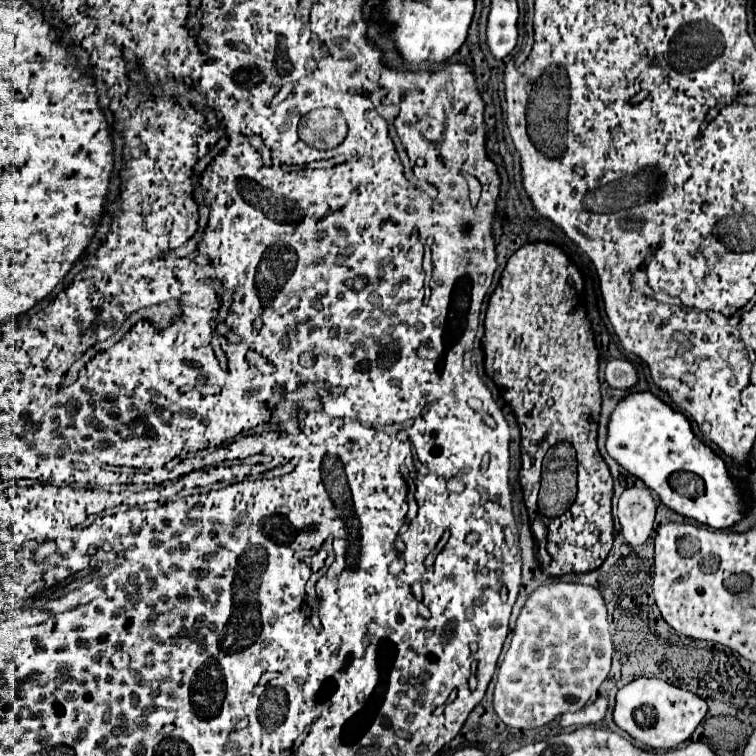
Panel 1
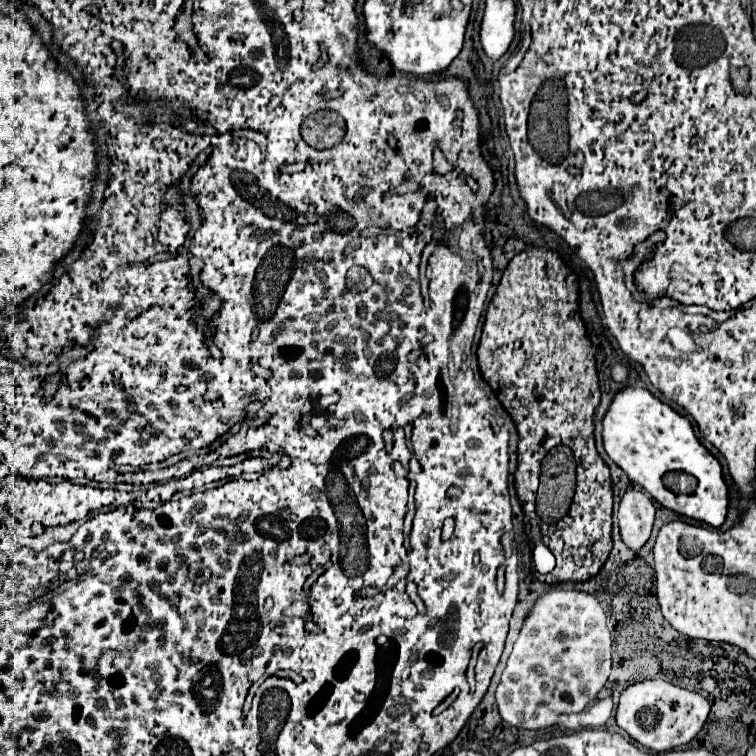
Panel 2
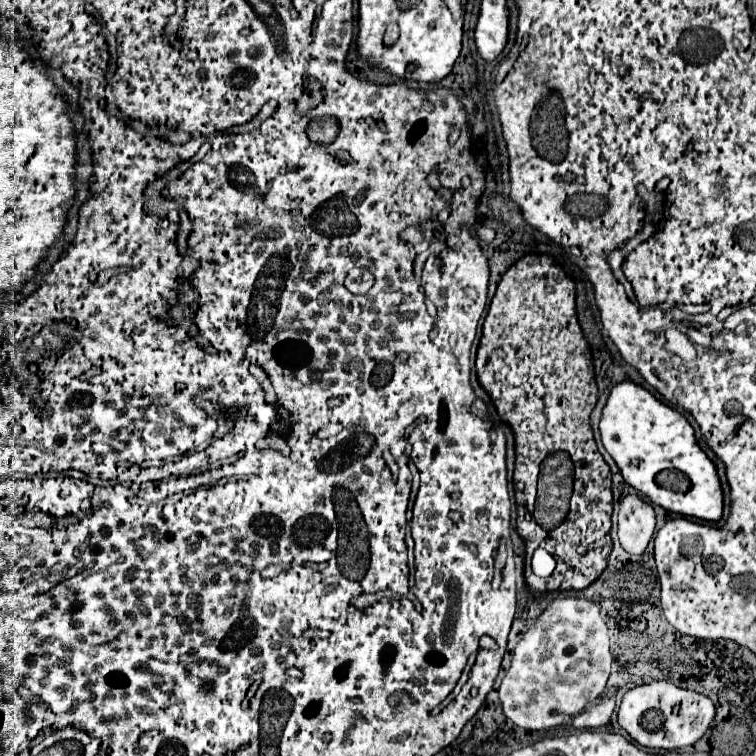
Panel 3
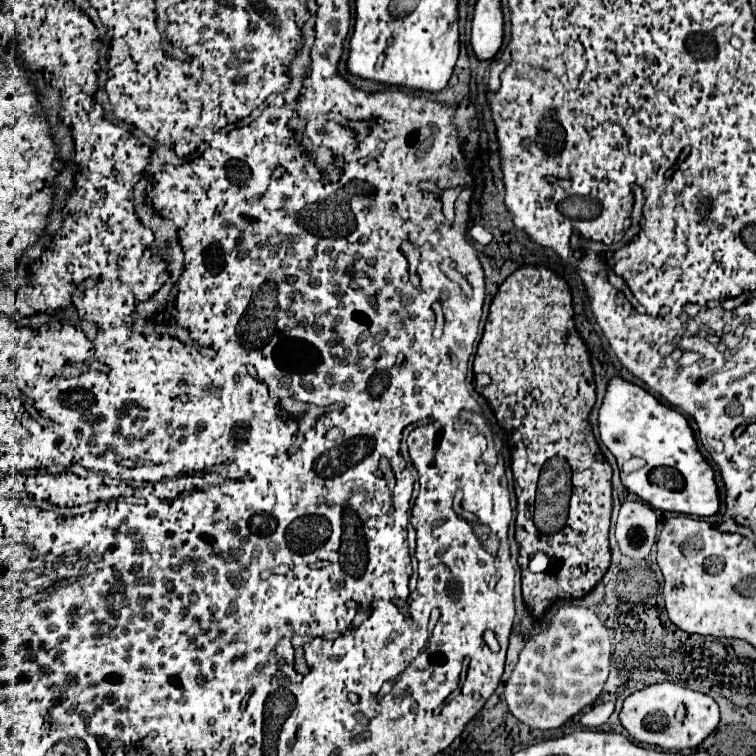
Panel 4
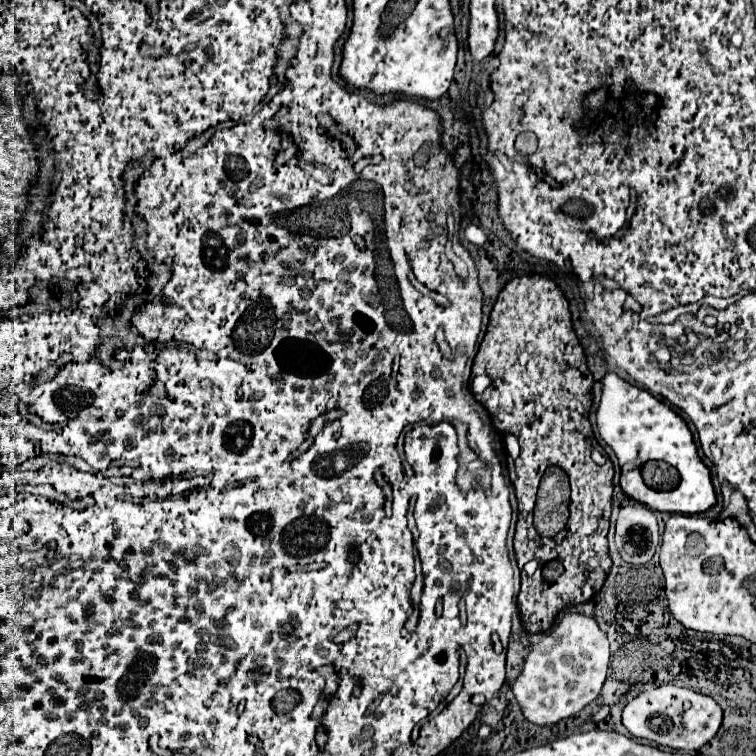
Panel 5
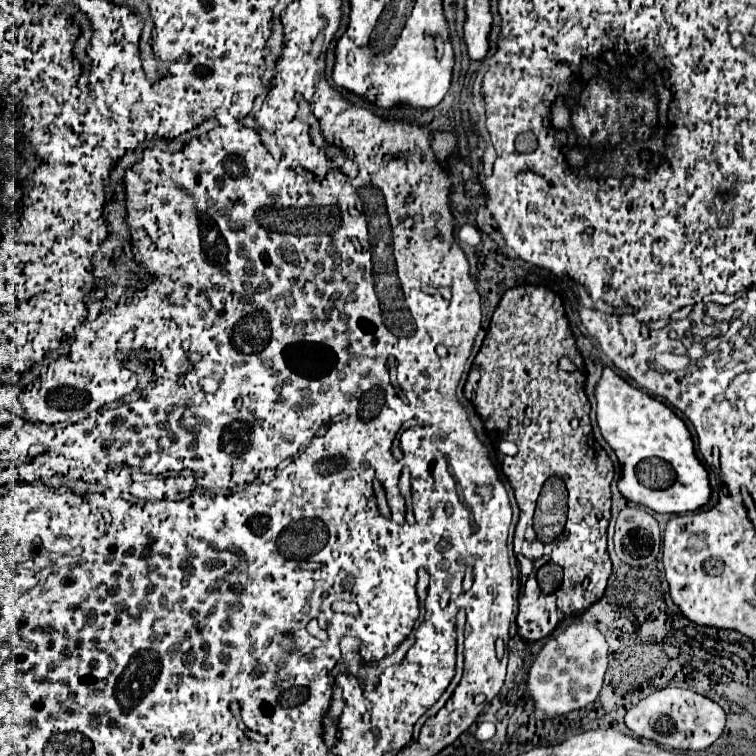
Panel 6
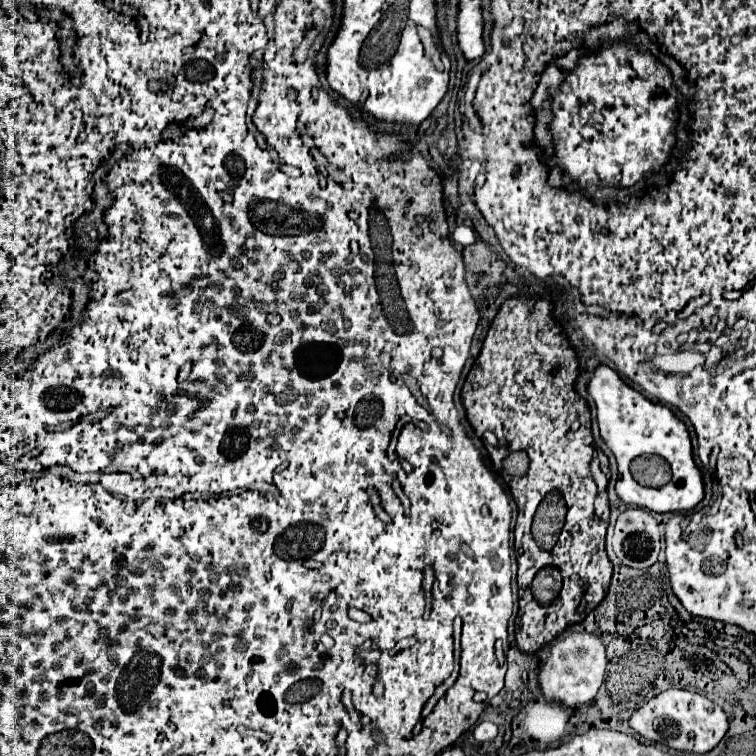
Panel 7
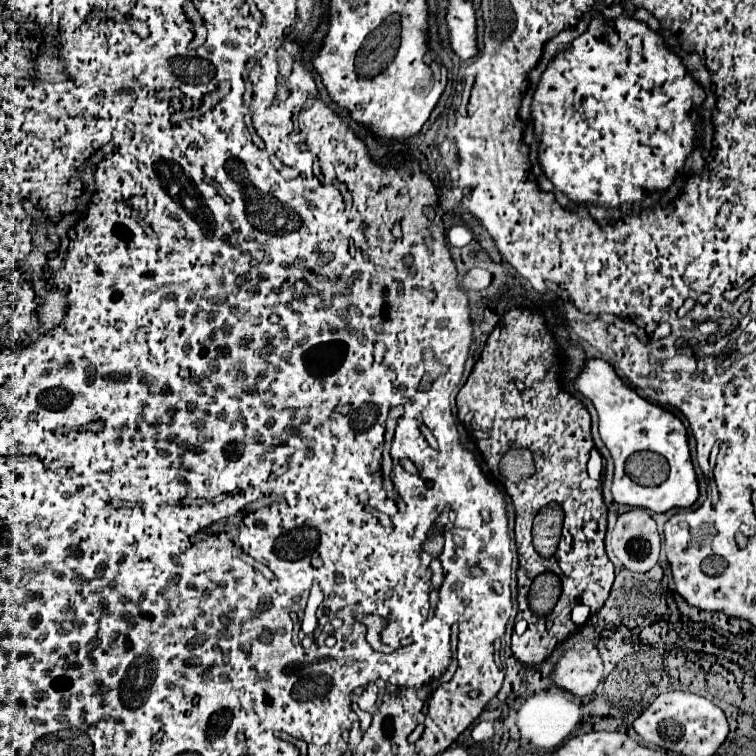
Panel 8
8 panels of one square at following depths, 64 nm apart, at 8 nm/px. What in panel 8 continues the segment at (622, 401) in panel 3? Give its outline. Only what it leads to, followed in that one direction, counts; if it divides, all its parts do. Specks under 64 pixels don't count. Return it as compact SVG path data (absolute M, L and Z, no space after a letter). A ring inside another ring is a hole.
M600 358L584 362L574 388L590 398L598 410L600 438L614 460L612 498L616 504L666 512L670 508L688 508L698 500L698 480L690 460L686 428L670 410L638 396Z

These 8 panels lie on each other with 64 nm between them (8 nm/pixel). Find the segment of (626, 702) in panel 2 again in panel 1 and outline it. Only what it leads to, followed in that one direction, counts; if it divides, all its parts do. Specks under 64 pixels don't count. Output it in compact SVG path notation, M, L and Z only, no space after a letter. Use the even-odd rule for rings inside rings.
M636 678L618 690L614 722L634 740L646 744L652 750L670 750L680 746L692 736L692 732L704 720L706 712L708 712L706 700L688 690L670 686L668 682L658 678Z

